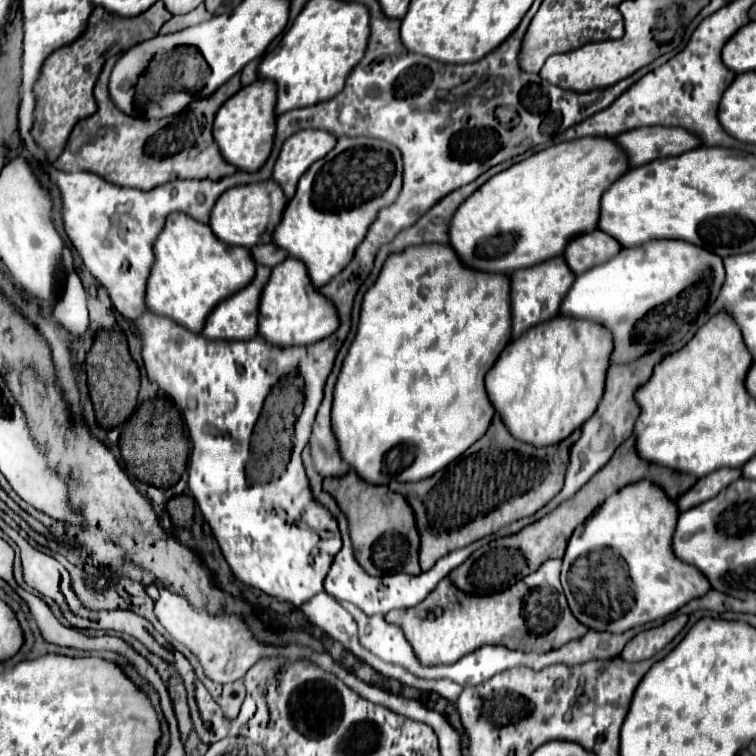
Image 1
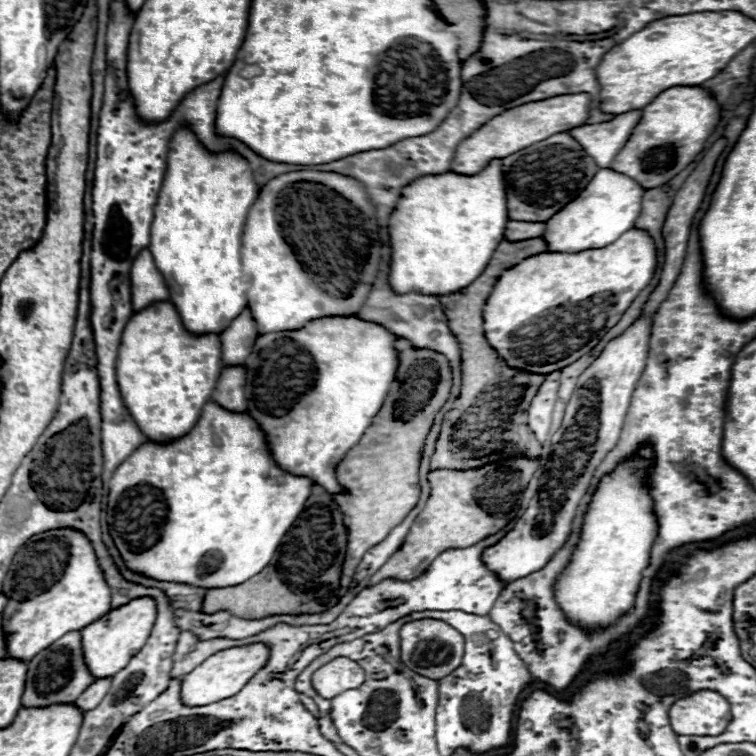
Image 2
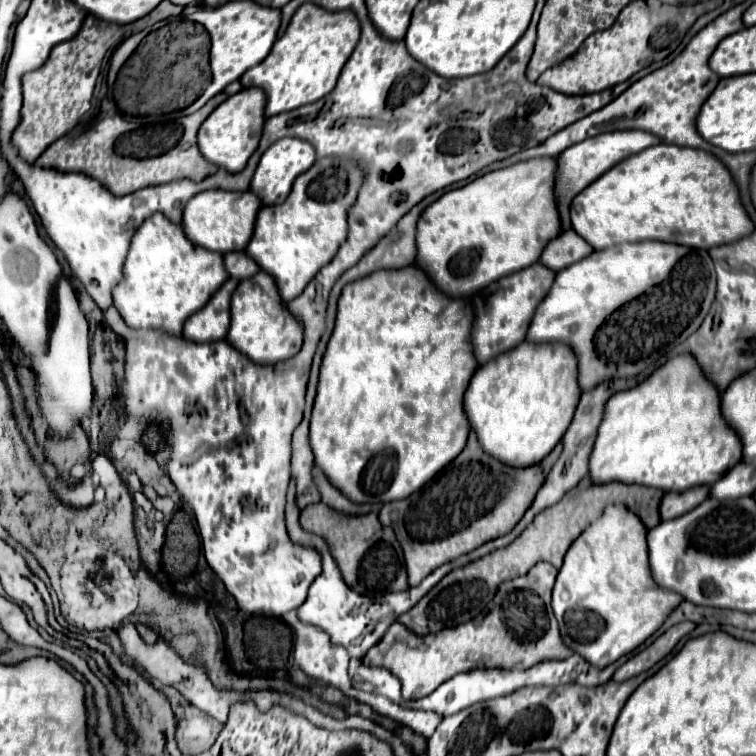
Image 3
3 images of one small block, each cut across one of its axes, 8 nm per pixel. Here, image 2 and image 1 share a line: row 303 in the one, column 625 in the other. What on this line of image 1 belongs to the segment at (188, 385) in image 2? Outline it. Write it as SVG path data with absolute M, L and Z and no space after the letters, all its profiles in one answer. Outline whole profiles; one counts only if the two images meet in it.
M586 136L544 148L492 176L458 206L448 230L450 246L466 268L492 274L510 274L516 268L528 268L552 256L560 256L572 238L596 230L600 196L626 170L628 164L624 164L624 152L620 152L614 140L608 138Z

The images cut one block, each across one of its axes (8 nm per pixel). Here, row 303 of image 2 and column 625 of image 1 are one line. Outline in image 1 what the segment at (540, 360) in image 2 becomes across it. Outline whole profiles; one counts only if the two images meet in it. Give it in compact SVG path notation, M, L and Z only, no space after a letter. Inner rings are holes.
M640 480L608 496L606 502L574 530L564 554L560 580L572 616L576 616L580 624L588 626L588 630L620 634L634 626L666 618L710 590L708 580L704 580L696 568L678 562L668 552L676 516L676 502L668 500L656 484ZM604 550L612 550L616 562L602 558L600 552ZM600 568L614 568L614 582L612 576Z

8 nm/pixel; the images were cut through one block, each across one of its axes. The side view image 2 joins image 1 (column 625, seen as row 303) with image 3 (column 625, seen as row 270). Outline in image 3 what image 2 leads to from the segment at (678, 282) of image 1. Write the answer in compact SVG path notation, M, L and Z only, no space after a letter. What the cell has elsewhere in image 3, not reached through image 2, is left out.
M622 242L616 248L592 252L584 260L560 270L548 292L548 296L536 308L534 320L528 328L528 340L532 342L566 342L578 356L580 370L592 360L592 332L602 326L606 318L620 306L630 304L640 292L660 284L672 264L676 264L676 244L666 242Z

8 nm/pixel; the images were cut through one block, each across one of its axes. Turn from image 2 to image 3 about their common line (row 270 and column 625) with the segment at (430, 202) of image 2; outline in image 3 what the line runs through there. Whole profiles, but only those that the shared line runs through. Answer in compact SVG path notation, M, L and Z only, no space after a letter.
M678 354L674 358L670 358L666 364L662 364L658 370L654 370L642 384L630 388L630 390L622 390L616 392L604 410L604 420L598 428L598 438L590 456L590 476L596 484L604 484L608 480L620 480L624 484L644 484L644 486L652 486L652 488L660 488L664 492L684 492L692 486L700 486L700 484L708 484L712 486L716 480L720 480L730 468L734 468L740 462L740 440L736 440L736 432L732 432L732 428L728 428L728 424L724 424L724 416L720 416L720 394L718 388L704 376L700 364L696 362L696 358L692 354Z

